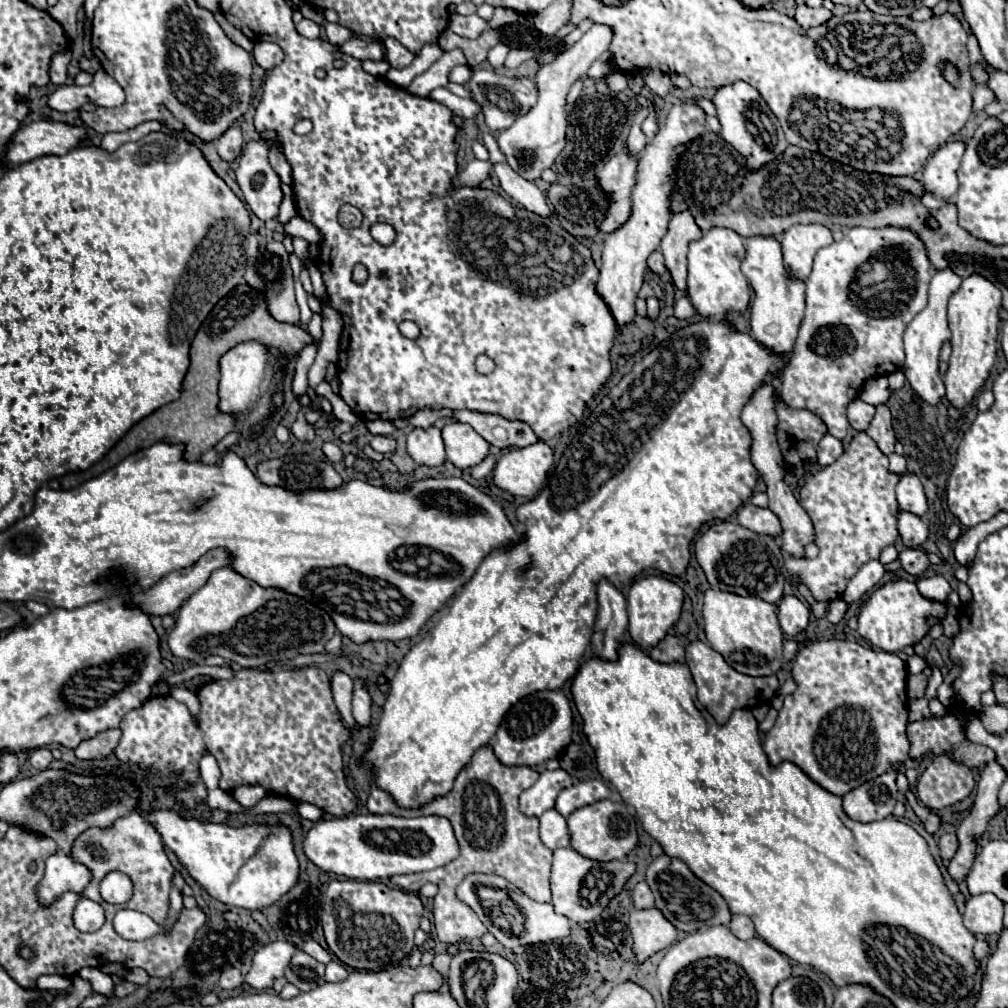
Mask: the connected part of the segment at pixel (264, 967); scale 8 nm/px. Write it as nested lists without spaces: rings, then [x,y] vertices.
[[[274,941],[268,943],[264,949],[260,949],[254,955],[252,969],[244,977],[246,983],[254,989],[270,989],[274,979],[284,975],[284,969],[288,967],[296,947],[288,941]]]

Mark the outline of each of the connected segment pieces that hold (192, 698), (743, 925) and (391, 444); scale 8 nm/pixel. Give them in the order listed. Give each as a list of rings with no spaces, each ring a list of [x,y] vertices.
[[[174,687],[170,695],[172,695],[176,701],[188,705],[192,713],[198,713],[198,707],[200,707],[200,705],[198,705],[198,695],[196,695],[196,691],[190,691],[190,689],[186,689],[186,687]]]
[[[732,915],[730,931],[732,931],[738,939],[752,939],[752,937],[756,935],[752,919],[746,917],[746,915]]]
[[[376,435],[376,437],[370,437],[370,445],[372,445],[376,451],[380,451],[380,453],[390,453],[390,451],[396,449],[396,439]]]

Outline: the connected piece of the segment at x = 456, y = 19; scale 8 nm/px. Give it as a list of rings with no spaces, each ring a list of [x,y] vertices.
[[[452,13],[450,15],[450,23],[448,23],[448,29],[452,29],[454,33],[458,33],[460,37],[468,37],[468,39],[476,39],[486,27],[486,21],[480,19],[478,15],[458,15],[458,13]]]

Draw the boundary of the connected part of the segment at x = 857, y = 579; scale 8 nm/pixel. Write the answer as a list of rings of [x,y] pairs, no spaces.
[[[868,561],[860,567],[860,571],[852,577],[852,581],[848,583],[846,591],[844,591],[844,601],[846,603],[854,603],[854,601],[860,601],[866,593],[872,591],[874,585],[880,583],[884,575],[884,565],[880,561]]]

